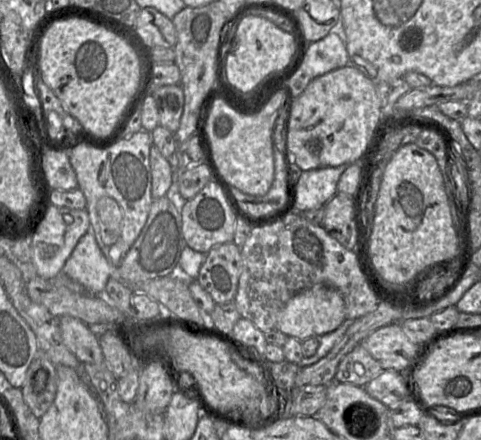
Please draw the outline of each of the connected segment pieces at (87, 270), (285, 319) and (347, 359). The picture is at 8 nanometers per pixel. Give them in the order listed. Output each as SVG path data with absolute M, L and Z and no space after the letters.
M91 226L65 262L62 273L81 284L90 294L104 291L114 268L100 250Z
M313 285L293 296L280 312L276 328L304 341L311 337L321 337L334 331L346 320L346 305L342 294L334 287Z
M358 344L340 361L334 381L364 387L383 371L379 361L363 345Z

